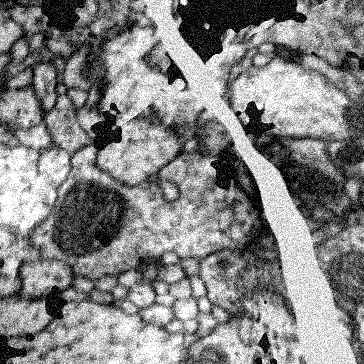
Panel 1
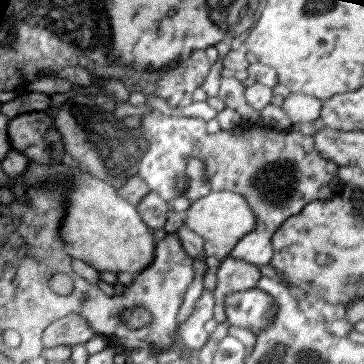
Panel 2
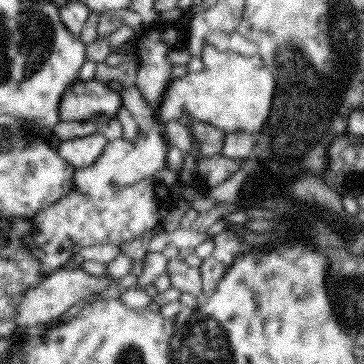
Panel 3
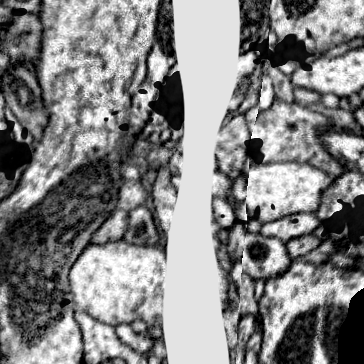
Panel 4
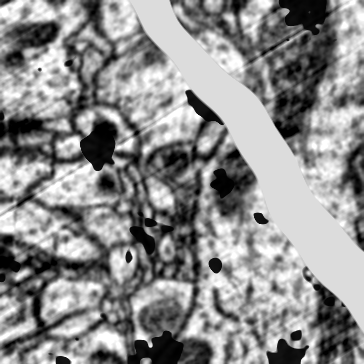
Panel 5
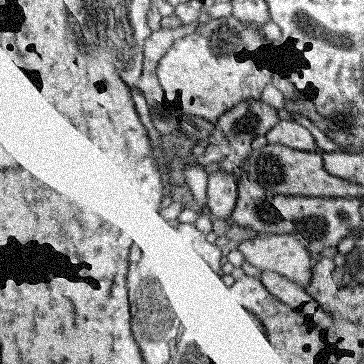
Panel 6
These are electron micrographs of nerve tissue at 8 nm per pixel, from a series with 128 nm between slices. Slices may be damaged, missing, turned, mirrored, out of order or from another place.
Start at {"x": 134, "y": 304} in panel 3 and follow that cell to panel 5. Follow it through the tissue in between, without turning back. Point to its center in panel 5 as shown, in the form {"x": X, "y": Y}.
{"x": 74, "y": 326}

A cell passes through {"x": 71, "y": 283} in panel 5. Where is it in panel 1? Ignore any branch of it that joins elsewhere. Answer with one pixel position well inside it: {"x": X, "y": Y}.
{"x": 9, "y": 317}

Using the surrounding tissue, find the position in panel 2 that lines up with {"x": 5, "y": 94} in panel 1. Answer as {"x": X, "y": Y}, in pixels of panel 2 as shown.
{"x": 276, "y": 332}

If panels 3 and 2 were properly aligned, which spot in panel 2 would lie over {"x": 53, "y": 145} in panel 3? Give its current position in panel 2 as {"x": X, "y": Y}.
{"x": 280, "y": 265}

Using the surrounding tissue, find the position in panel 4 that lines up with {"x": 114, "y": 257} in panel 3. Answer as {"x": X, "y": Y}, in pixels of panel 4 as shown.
{"x": 300, "y": 96}

